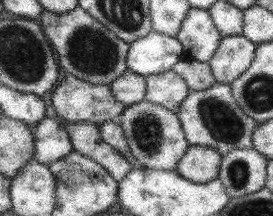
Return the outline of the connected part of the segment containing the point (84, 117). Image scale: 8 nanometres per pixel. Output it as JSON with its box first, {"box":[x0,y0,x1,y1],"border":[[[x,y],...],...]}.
{"box":[50,73,127,123],"border":[[[68,73],[50,100],[58,118],[65,123],[118,120],[127,107],[116,99],[110,85],[93,84]]]}

